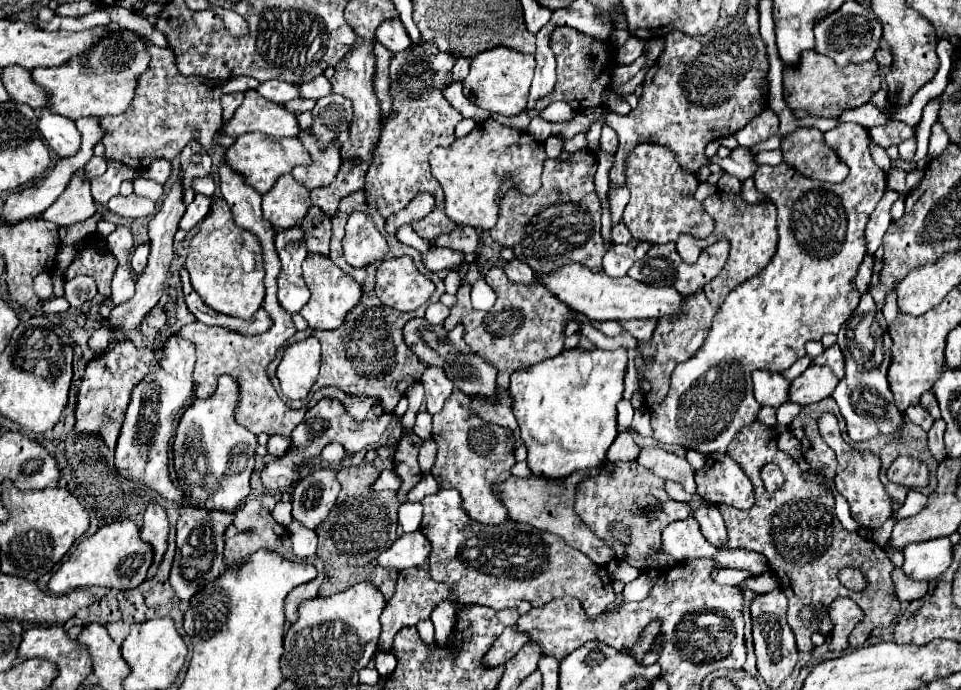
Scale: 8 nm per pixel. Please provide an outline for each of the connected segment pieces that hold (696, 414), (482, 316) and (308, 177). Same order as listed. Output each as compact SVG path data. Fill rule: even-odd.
M840 123L836 129L824 135L826 143L850 167L850 173L842 183L824 183L802 177L786 163L780 163L778 167L760 165L754 173L756 189L772 199L778 209L778 251L766 269L762 269L750 281L738 285L726 297L712 321L702 349L690 361L680 363L674 369L668 395L662 403L652 405L652 429L658 443L682 445L706 455L726 453L734 435L744 425L752 423L758 417L758 409L762 409L752 397L750 373L754 369L768 369L772 373L786 371L794 361L806 355L804 345L808 341L820 341L826 333L838 333L850 313L854 313L860 293L852 283L866 255L864 229L876 203L886 191L886 173L874 163L870 155L870 135L858 123Z
M492 273L488 277L488 281L494 281L494 291L496 291L496 303L490 311L478 311L470 305L470 285L460 285L456 297L458 297L458 303L456 307L450 309L450 315L446 317L444 321L444 327L446 329L454 329L458 323L464 325L464 341L470 345L472 351L476 351L478 355L482 355L488 363L492 363L496 369L498 369L498 387L502 389L500 391L500 401L496 405L492 405L492 401L480 397L480 399L472 399L472 409L476 411L476 415L480 415L484 421L488 423L496 423L496 425L504 425L506 429L518 429L518 421L514 419L514 413L510 409L510 393L506 393L506 385L510 385L510 375L520 369L520 367L528 367L528 365L534 365L538 361L544 361L548 357L556 357L564 351L564 329L566 329L566 323L574 319L574 313L570 313L570 309L566 309L566 305L562 305L550 291L546 291L542 285L518 285L518 283L512 283L506 273L502 277L496 277L496 273Z
M302 129L298 139L302 141L302 145L306 147L306 151L312 157L312 165L298 165L292 169L292 175L296 181L300 181L302 185L306 185L308 189L316 189L316 187L326 187L332 183L332 179L336 177L338 169L340 169L340 149L336 145L336 141L332 141L326 149L322 149L318 145L318 141L314 141L314 135L310 133L310 129Z

